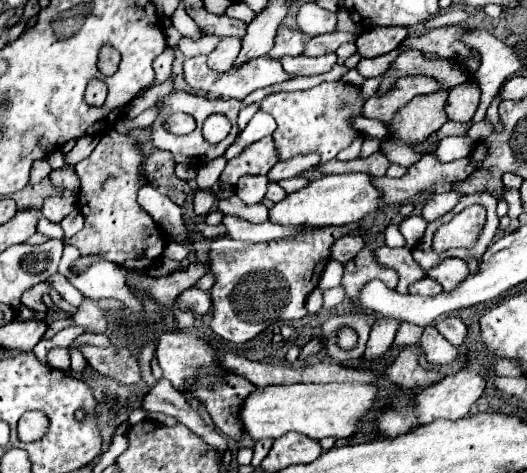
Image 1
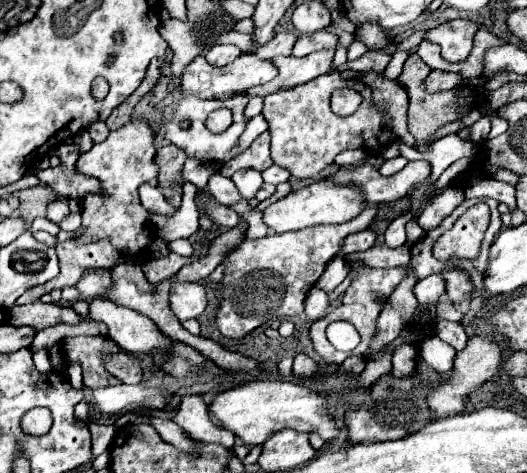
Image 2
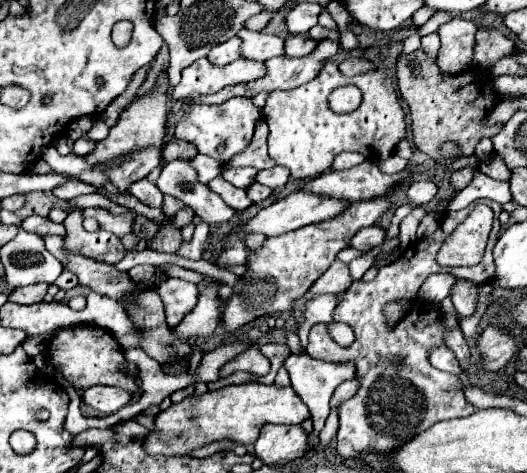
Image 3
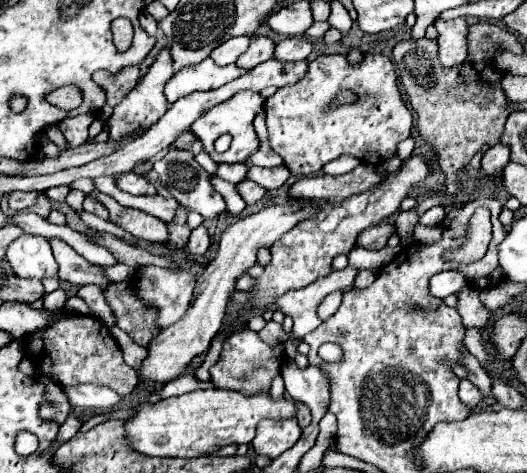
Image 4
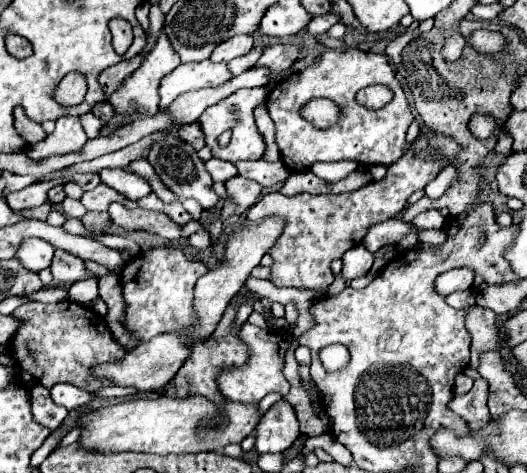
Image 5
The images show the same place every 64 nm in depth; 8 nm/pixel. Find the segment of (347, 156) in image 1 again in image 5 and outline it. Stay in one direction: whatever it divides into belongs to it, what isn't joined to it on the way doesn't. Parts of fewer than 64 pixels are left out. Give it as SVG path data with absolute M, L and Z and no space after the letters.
M340 160L340 162L318 162L312 166L312 172L324 180L336 182L348 176L350 172L354 172L356 168L358 166L354 164L354 160Z

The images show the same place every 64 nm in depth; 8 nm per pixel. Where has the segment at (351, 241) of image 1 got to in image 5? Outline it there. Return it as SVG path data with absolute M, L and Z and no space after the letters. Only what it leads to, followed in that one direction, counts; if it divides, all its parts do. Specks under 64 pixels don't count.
M390 218L386 222L380 222L376 226L370 228L370 232L364 236L362 244L370 250L370 252L378 252L380 248L392 244L392 242L400 242L410 230L410 224L402 222L400 218Z

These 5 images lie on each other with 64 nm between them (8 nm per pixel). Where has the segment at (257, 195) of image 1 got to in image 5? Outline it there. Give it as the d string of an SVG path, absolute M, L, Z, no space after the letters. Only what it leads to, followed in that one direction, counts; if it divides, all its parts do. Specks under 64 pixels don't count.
M210 158L206 162L206 170L210 172L212 180L230 180L232 176L238 176L238 168L232 162L224 162L218 158Z

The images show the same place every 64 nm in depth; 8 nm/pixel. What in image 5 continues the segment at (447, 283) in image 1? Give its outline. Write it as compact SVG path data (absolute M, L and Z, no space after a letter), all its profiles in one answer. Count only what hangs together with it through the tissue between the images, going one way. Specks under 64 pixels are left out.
M472 304L466 308L466 328L472 336L472 360L470 368L478 368L478 354L484 350L498 350L500 328L496 324L496 314L488 308Z

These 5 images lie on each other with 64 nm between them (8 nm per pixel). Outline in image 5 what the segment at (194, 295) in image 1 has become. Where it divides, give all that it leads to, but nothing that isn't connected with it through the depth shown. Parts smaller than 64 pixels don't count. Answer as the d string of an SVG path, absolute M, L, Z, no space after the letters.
M152 248L126 264L122 272L124 300L128 302L124 330L134 344L146 342L164 332L180 332L192 324L194 284L204 272L208 272L208 266L186 258L180 248Z

